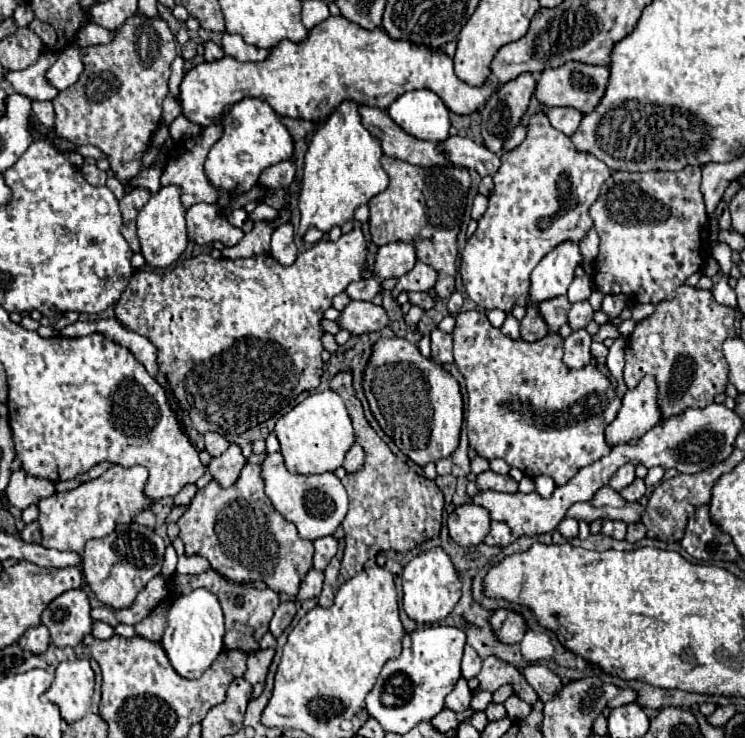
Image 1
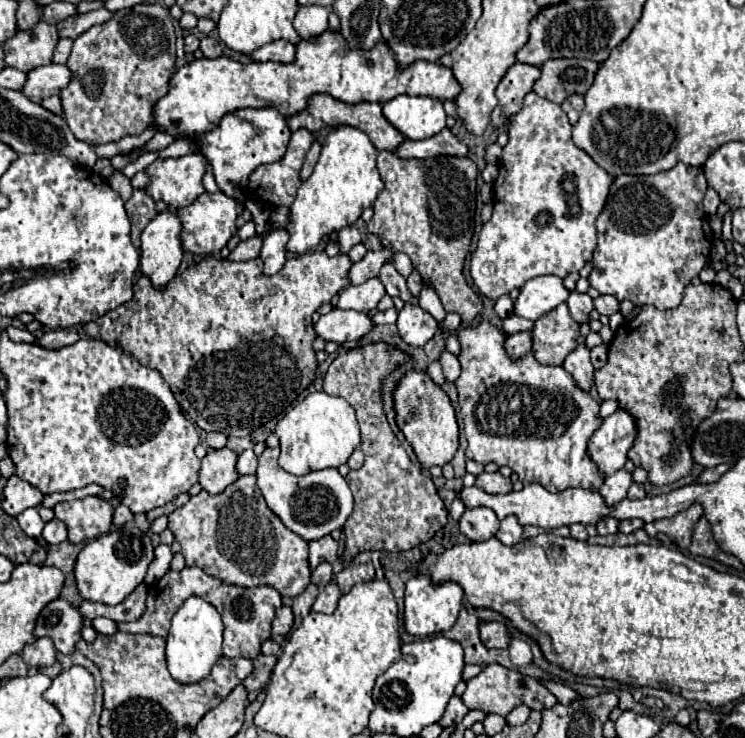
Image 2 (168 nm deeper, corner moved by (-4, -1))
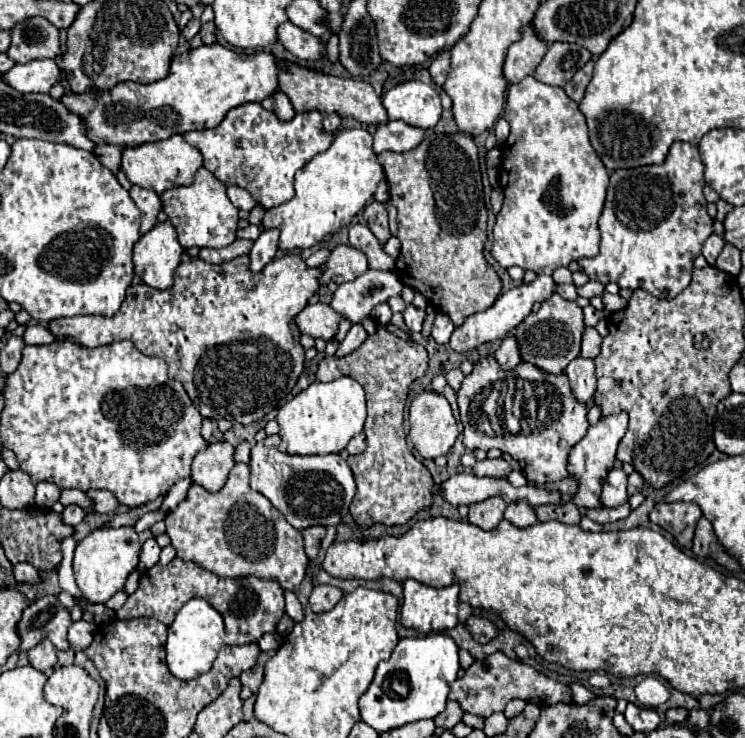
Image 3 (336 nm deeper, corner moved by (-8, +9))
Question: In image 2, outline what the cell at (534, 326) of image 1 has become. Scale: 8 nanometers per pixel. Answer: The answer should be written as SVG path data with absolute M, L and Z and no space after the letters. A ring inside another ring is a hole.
M530 332L512 334L512 336L506 338L506 344L504 344L504 348L506 348L506 352L510 354L512 360L518 360L518 358L522 358L524 354L528 354L528 352L530 352L530 346L532 346L532 336L530 336Z

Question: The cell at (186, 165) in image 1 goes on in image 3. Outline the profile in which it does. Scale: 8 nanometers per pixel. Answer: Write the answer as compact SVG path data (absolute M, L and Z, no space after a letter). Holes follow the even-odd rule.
M174 134L168 140L160 142L150 142L150 144L140 144L134 148L126 148L122 154L122 168L128 176L128 180L140 188L150 188L158 194L178 188L178 186L188 186L194 182L194 174L202 166L202 154L198 148L186 144L182 136Z

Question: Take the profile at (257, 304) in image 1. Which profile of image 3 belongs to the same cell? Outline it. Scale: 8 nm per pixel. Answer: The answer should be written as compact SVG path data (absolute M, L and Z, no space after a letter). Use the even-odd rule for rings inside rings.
M300 254L276 258L258 274L250 270L250 256L238 256L224 264L210 264L202 258L192 258L176 268L172 288L156 290L146 284L130 286L118 314L110 318L58 318L50 322L50 332L58 340L70 338L86 348L98 348L128 338L140 352L166 360L168 376L182 382L190 400L204 418L230 420L232 416L232 420L240 424L252 424L262 420L290 394L304 370L304 348L300 346L302 334L296 330L294 318L306 308L312 294L318 294L322 272L324 266L308 268Z

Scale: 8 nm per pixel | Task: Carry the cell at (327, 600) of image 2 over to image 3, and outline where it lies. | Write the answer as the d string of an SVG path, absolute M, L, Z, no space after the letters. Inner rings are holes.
M318 584L314 586L312 590L312 596L310 596L310 608L314 612L326 612L326 610L332 610L336 606L336 602L342 598L342 590L336 588L336 586L328 586L328 584Z

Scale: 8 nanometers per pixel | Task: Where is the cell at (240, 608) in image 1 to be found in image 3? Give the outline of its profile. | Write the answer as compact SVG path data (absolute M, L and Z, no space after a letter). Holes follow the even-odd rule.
M174 558L170 564L152 566L142 578L138 590L128 596L126 604L116 612L120 620L132 620L132 618L154 618L166 626L174 622L176 612L190 600L190 598L204 598L208 600L224 618L226 636L224 644L228 646L242 646L250 642L258 642L262 634L274 632L280 616L284 614L284 590L274 580L262 580L256 576L244 578L244 580L230 580L230 578L218 578L210 570L194 564L184 562L180 558Z

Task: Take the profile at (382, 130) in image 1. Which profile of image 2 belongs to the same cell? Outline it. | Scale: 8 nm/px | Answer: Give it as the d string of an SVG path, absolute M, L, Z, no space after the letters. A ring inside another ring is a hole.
M314 94L314 96L310 96L308 106L306 106L302 112L298 112L298 114L294 114L294 116L288 118L290 130L306 128L306 130L310 130L310 132L318 132L318 130L322 130L322 128L336 128L336 126L340 126L340 124L342 124L342 126L354 126L354 128L362 130L378 150L388 150L388 152L392 152L392 150L404 140L404 136L384 118L382 106L380 106L378 102L346 104L346 102L342 102L342 100L332 98L330 94Z

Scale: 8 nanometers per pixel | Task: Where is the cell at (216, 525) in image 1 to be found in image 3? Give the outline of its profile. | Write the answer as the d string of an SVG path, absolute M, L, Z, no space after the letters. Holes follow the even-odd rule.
M236 464L228 476L228 482L218 492L208 492L206 488L192 484L188 496L166 516L166 534L176 548L176 556L182 560L198 562L202 568L224 576L224 578L242 578L242 576L260 576L276 580L284 590L296 592L300 582L306 576L308 556L304 552L302 532L290 526L266 496L250 488L250 468L248 464Z

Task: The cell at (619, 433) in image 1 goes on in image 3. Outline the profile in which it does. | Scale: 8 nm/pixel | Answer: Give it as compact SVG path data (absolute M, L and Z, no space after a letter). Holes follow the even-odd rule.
M626 412L610 414L610 416L600 418L596 422L596 426L590 426L588 434L576 446L572 446L572 450L570 450L570 476L578 478L578 482L580 482L580 490L572 498L572 502L576 506L584 506L584 508L604 508L604 504L600 502L602 480L614 468L616 450L618 450L618 444L622 440L622 436L626 434L626 430L628 430L628 414Z

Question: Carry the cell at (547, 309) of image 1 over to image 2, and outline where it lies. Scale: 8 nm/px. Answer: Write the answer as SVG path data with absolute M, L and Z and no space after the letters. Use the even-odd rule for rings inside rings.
M560 304L534 322L532 354L540 364L562 366L562 360L582 342L580 324L570 316L568 306Z

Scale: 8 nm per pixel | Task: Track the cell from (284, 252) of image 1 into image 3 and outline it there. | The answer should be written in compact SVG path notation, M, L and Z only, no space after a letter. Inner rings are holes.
M276 228L274 230L262 230L260 238L254 242L254 248L250 252L250 260L252 260L250 268L254 272L262 272L264 266L276 256L276 252L278 252L278 236L280 234L278 234Z

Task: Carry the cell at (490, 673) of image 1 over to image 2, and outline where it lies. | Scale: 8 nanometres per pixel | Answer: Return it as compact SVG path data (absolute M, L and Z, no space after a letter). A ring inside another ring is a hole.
M500 664L484 666L476 678L466 682L466 692L460 698L470 710L482 710L484 714L500 714L500 716L506 716L510 710L514 710L520 704L528 706L530 710L542 712L546 708L552 708L558 702L554 694L540 680L532 676L524 676L518 670L510 670Z

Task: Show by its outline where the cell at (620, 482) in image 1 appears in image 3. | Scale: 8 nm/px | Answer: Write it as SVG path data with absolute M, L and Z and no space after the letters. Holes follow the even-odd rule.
M612 468L602 484L602 504L606 508L616 508L628 500L626 494L626 480L628 476L624 474L622 468Z

